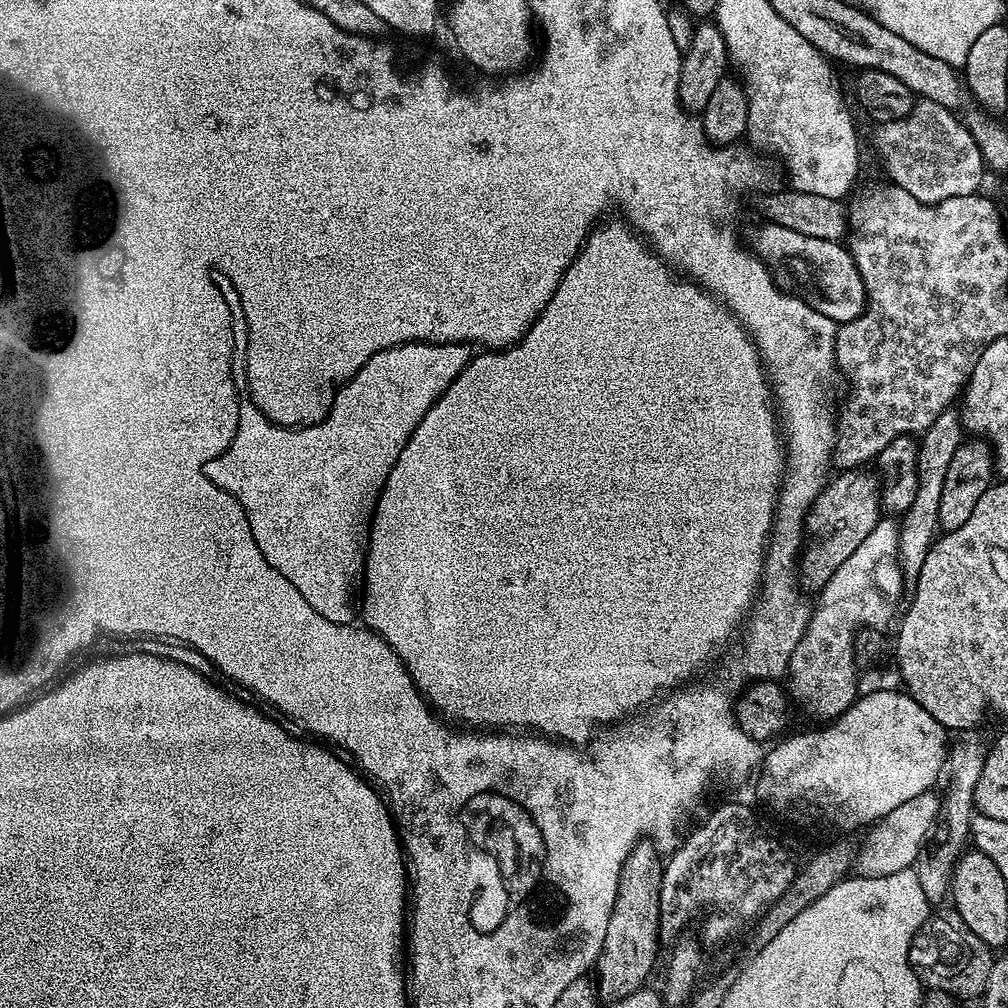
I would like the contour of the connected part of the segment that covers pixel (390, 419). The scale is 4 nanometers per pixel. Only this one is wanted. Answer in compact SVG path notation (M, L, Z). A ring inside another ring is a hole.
M408 343L381 349L355 375L352 388L340 396L340 404L336 404L336 412L332 413L332 420L328 420L324 428L294 434L294 456L278 452L286 438L284 428L258 429L252 422L246 426L246 445L240 446L240 454L242 450L250 450L250 458L282 460L282 466L254 470L254 480L250 480L254 486L232 488L230 491L246 506L249 514L247 524L254 527L259 548L264 550L272 564L276 564L276 568L284 568L284 572L300 584L300 592L304 592L320 612L328 612L332 620L355 621L362 604L364 557L368 551L370 528L362 517L352 516L352 508L365 508L368 514L375 513L380 491L398 462L398 454L402 454L422 418L471 357L471 347L465 344ZM428 354L434 354L434 370L428 370Z

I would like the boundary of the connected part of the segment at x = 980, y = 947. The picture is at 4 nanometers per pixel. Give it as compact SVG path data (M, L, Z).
M929 915L928 920L917 930L908 947L908 962L916 971L921 985L946 990L953 998L977 996L988 987L990 970L994 959L993 949L988 948L959 919L947 920L944 916Z

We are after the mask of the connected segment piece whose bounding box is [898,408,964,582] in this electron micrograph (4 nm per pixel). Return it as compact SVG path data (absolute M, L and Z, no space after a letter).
M951 408L935 419L935 422L921 435L917 443L914 502L908 508L908 511L903 513L902 519L899 521L898 558L900 558L901 566L904 567L904 576L908 579L908 582L916 581L922 570L922 562L926 562L928 549L934 543L934 537L938 532L937 515L939 499L942 498L942 482L945 481L946 469L950 466L954 451L957 450L960 443L963 443L963 440L959 411Z

